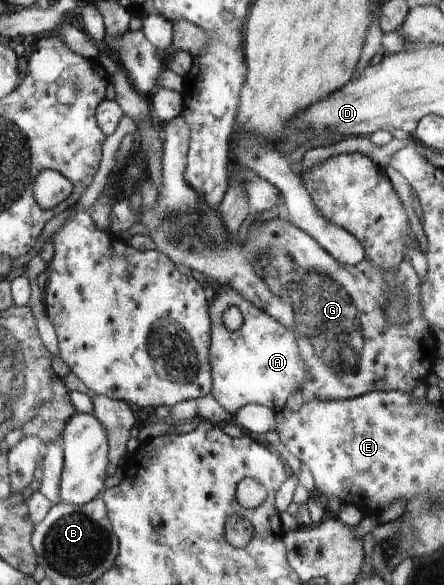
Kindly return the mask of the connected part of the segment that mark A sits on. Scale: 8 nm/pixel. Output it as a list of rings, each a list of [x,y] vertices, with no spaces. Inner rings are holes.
[[[223,285],[219,290],[210,300],[213,302],[212,391],[215,400],[232,416],[249,403],[274,411],[283,410],[289,396],[306,387],[308,366],[298,346],[300,332],[277,322],[230,286]],[[230,306],[237,306],[243,315],[243,324],[236,331],[225,328],[221,319]]]

